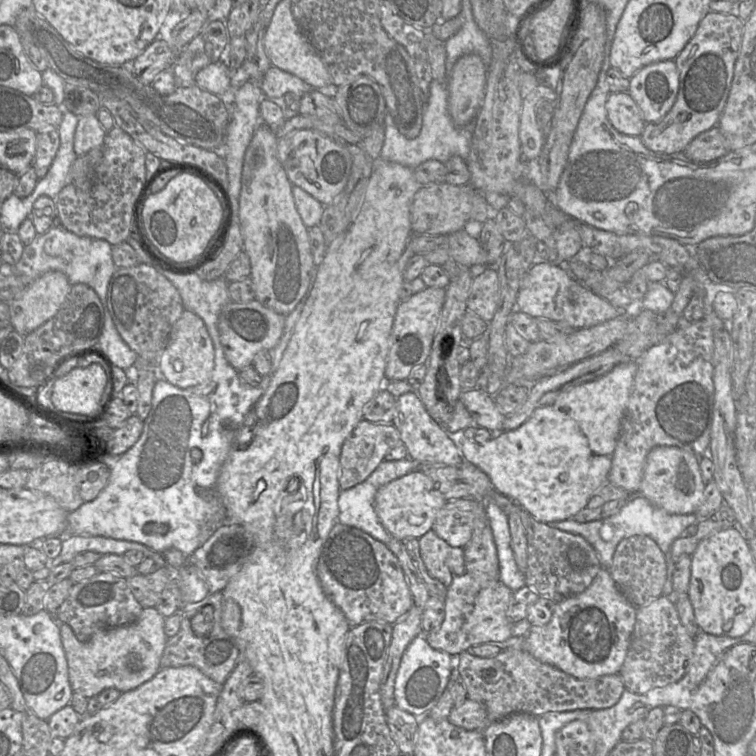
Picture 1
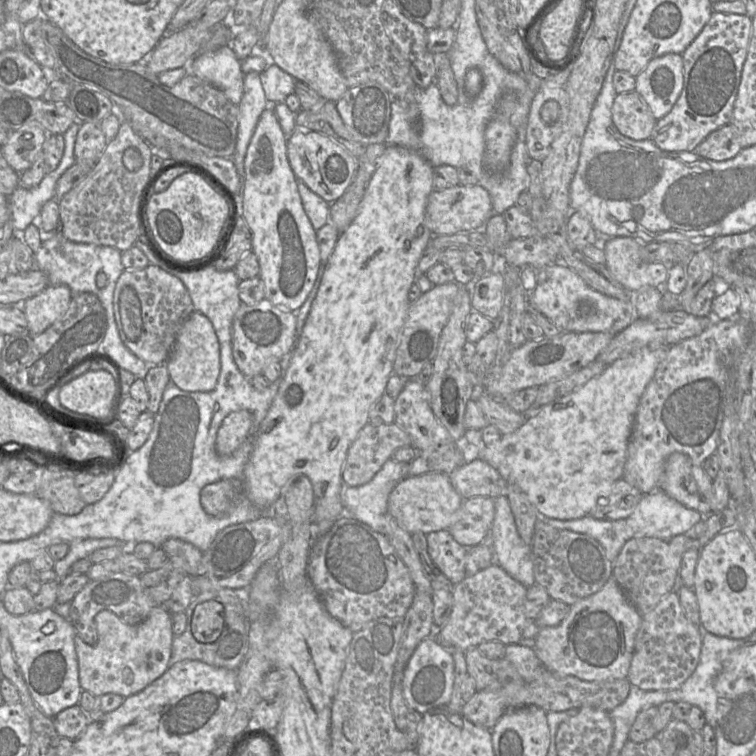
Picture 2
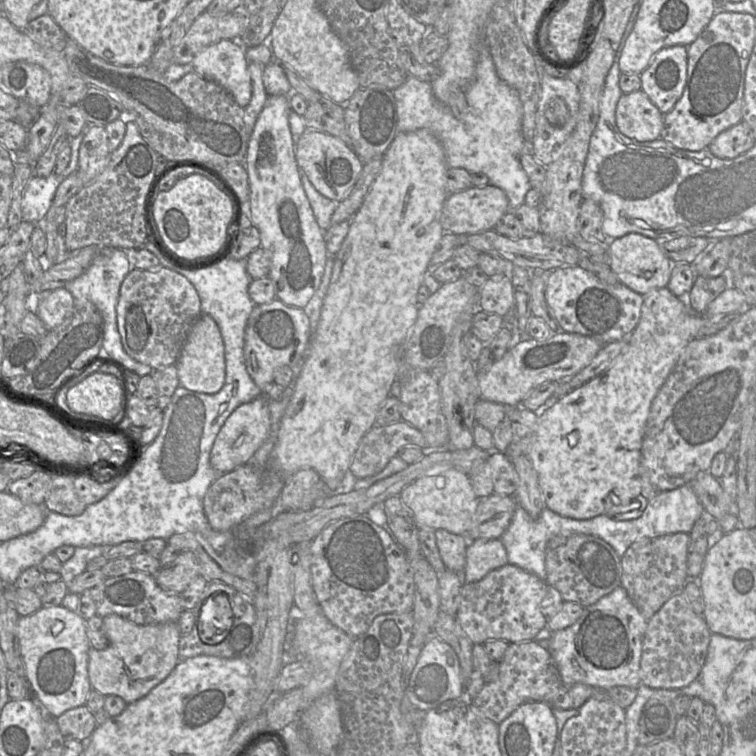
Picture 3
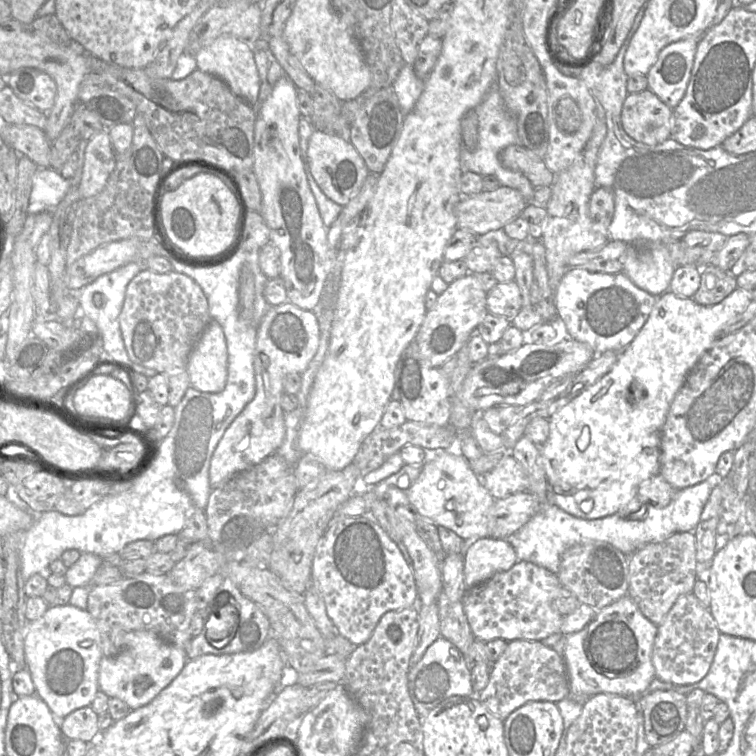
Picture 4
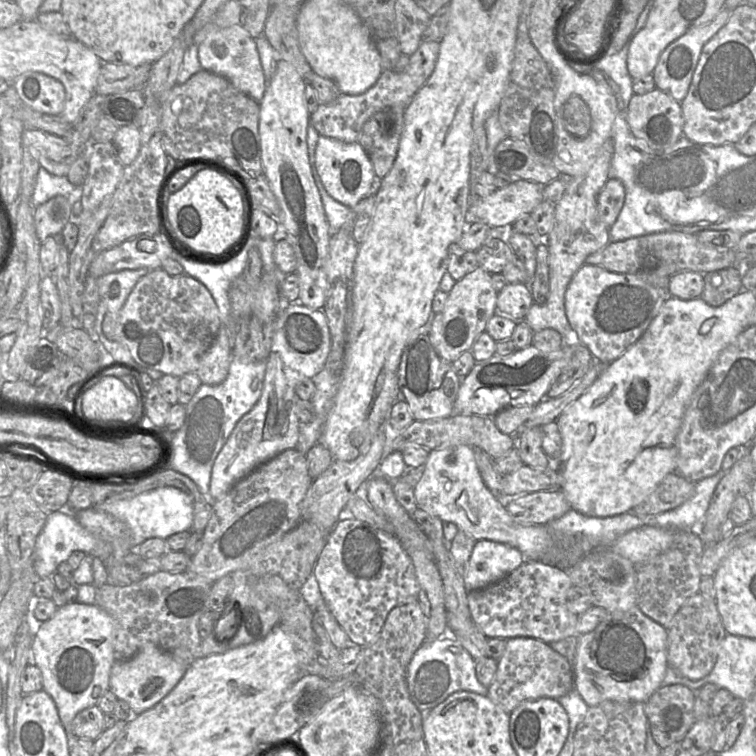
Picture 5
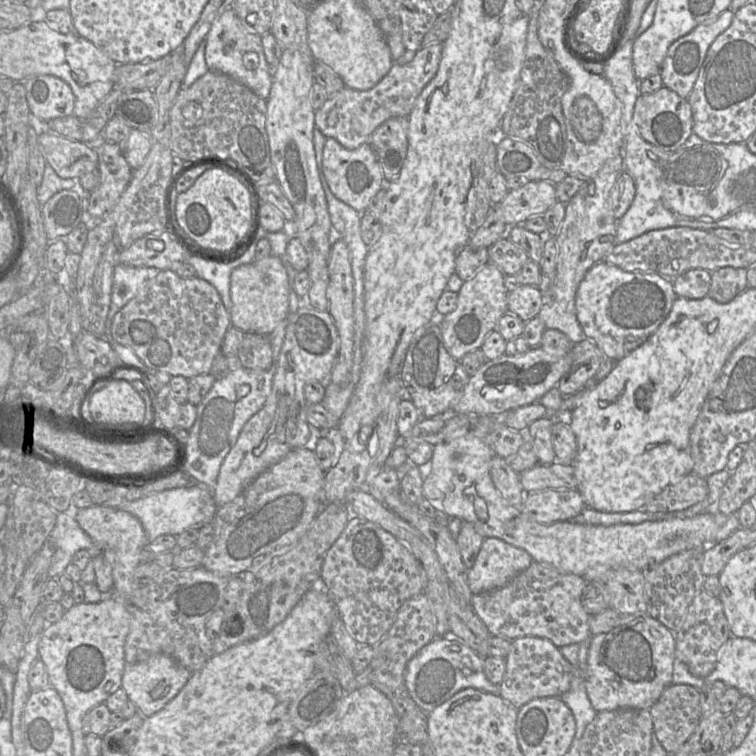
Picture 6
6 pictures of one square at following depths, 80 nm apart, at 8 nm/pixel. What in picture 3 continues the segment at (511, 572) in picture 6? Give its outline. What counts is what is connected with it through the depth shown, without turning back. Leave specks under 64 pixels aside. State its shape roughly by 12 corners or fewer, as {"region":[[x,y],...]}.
{"region":[[500,539],[472,540],[463,582],[508,564]]}

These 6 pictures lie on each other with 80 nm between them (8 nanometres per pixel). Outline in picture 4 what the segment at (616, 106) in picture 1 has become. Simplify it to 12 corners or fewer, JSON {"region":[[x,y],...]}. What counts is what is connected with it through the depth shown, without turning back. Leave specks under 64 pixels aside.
{"region":[[649,89],[628,93],[624,131],[647,145],[671,136],[673,108]]}

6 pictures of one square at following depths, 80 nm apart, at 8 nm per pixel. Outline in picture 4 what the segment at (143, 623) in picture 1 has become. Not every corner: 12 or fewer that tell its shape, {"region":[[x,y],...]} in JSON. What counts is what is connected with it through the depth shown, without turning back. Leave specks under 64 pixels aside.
{"region":[[146,630],[103,656],[99,690],[130,710],[182,671],[184,649]]}

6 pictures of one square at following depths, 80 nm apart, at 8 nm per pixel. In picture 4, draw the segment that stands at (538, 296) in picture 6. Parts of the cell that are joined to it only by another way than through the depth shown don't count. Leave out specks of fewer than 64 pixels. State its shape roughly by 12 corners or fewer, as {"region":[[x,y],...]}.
{"region":[[517,283],[487,291],[489,313],[512,320],[522,309]]}

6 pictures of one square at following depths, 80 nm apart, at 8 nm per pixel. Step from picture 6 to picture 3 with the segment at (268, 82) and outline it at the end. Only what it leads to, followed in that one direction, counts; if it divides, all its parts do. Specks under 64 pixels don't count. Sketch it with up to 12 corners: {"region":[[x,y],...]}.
{"region":[[220,40],[191,62],[243,108],[252,95],[245,49]]}

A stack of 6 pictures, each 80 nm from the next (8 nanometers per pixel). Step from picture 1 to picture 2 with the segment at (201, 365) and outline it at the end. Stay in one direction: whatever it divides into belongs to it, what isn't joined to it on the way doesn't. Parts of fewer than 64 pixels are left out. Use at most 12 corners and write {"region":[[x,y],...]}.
{"region":[[193,311],[165,363],[184,391],[212,391],[220,345],[212,322]]}

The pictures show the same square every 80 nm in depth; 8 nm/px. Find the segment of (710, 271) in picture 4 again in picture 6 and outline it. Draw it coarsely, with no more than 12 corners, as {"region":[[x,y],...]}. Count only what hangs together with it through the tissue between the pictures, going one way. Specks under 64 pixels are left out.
{"region":[[747,269],[712,271],[708,297],[730,302],[748,288]]}

